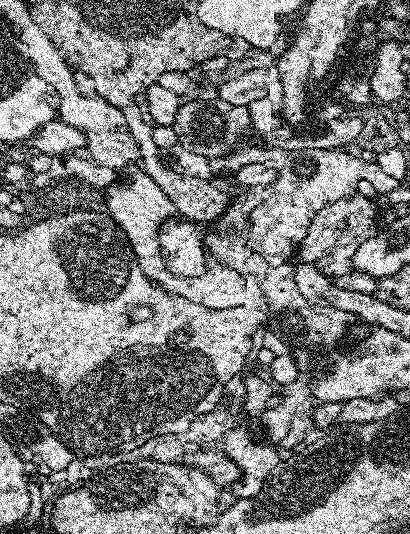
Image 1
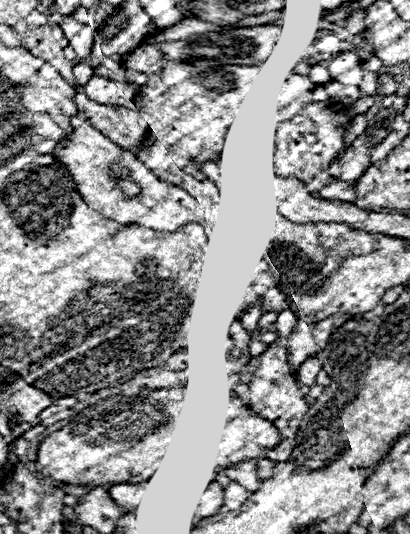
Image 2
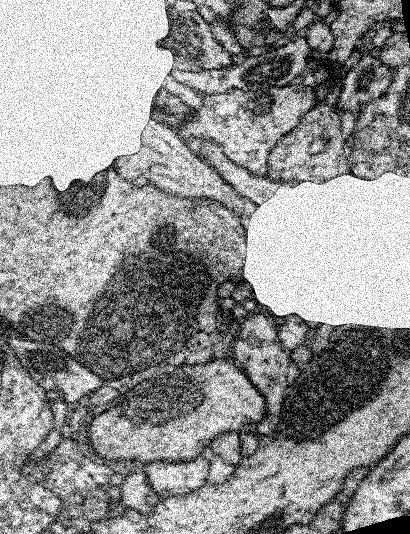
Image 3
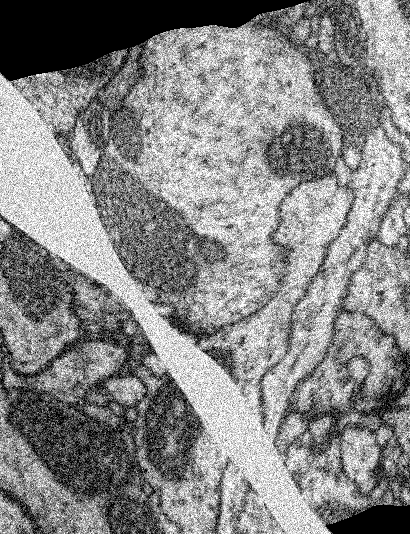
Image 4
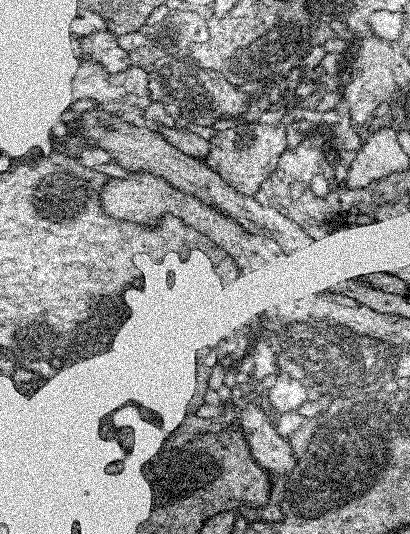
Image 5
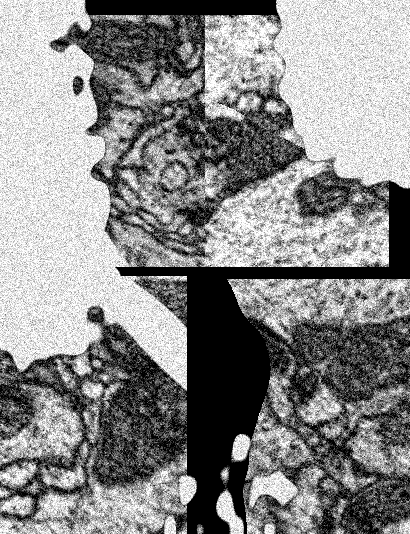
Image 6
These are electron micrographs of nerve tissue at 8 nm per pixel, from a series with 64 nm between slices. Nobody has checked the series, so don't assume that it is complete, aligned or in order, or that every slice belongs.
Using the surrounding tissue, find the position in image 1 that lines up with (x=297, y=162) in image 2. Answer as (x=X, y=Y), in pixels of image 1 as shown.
(x=327, y=242)

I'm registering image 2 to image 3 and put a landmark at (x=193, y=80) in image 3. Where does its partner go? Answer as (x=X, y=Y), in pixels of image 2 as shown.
(x=130, y=60)

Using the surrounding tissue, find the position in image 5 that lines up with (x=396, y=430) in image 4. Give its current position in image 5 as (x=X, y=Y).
(x=353, y=130)

